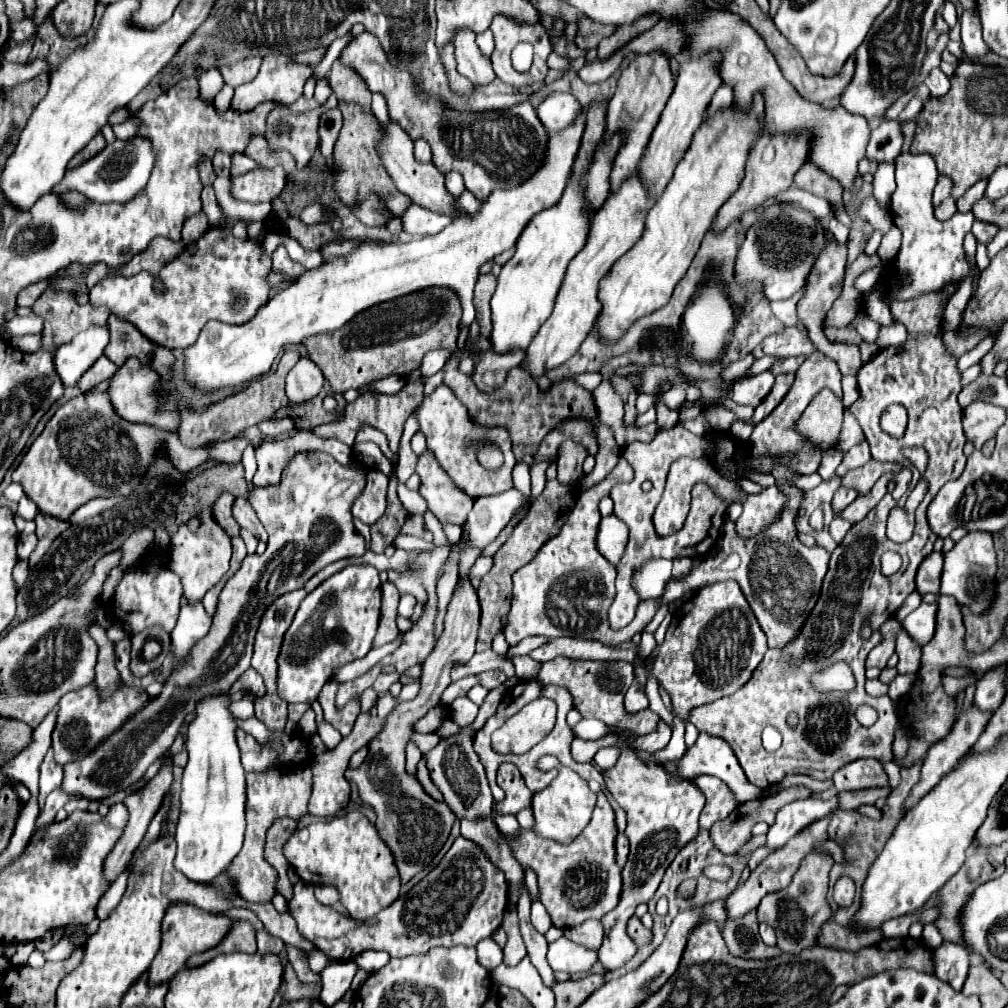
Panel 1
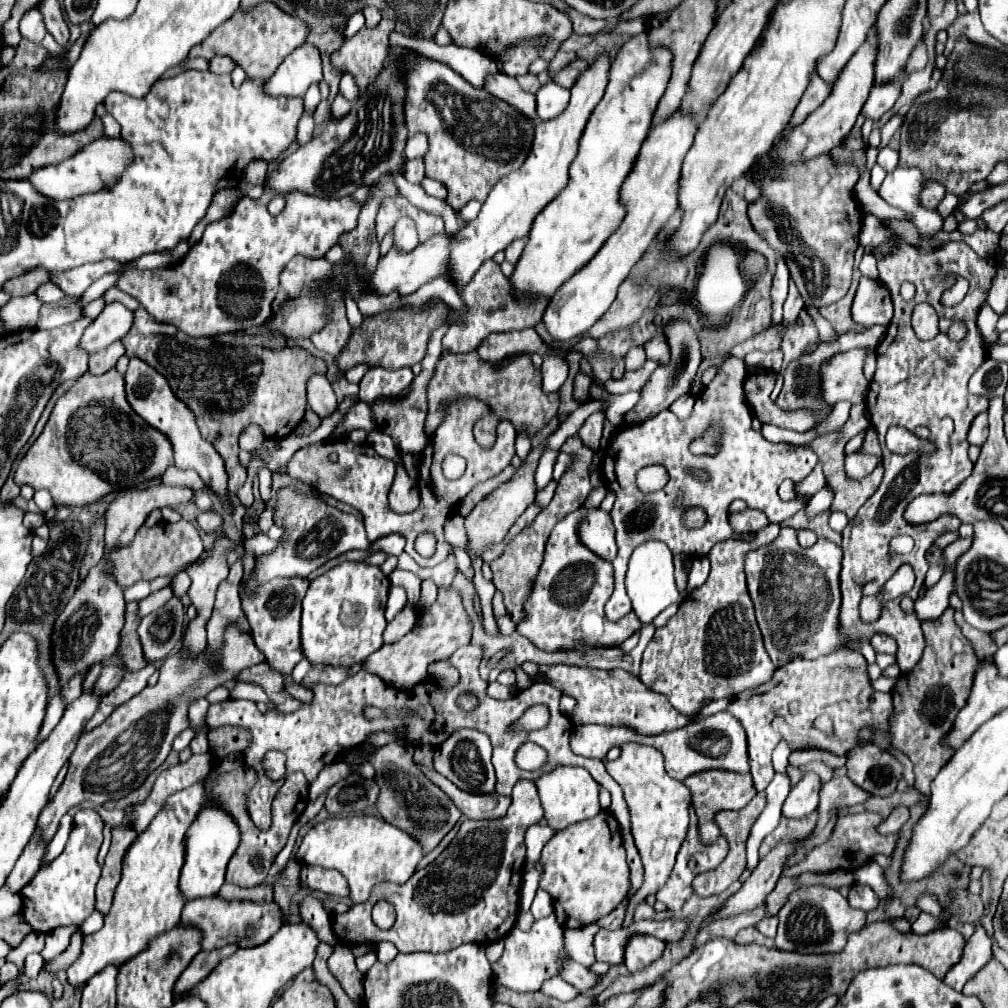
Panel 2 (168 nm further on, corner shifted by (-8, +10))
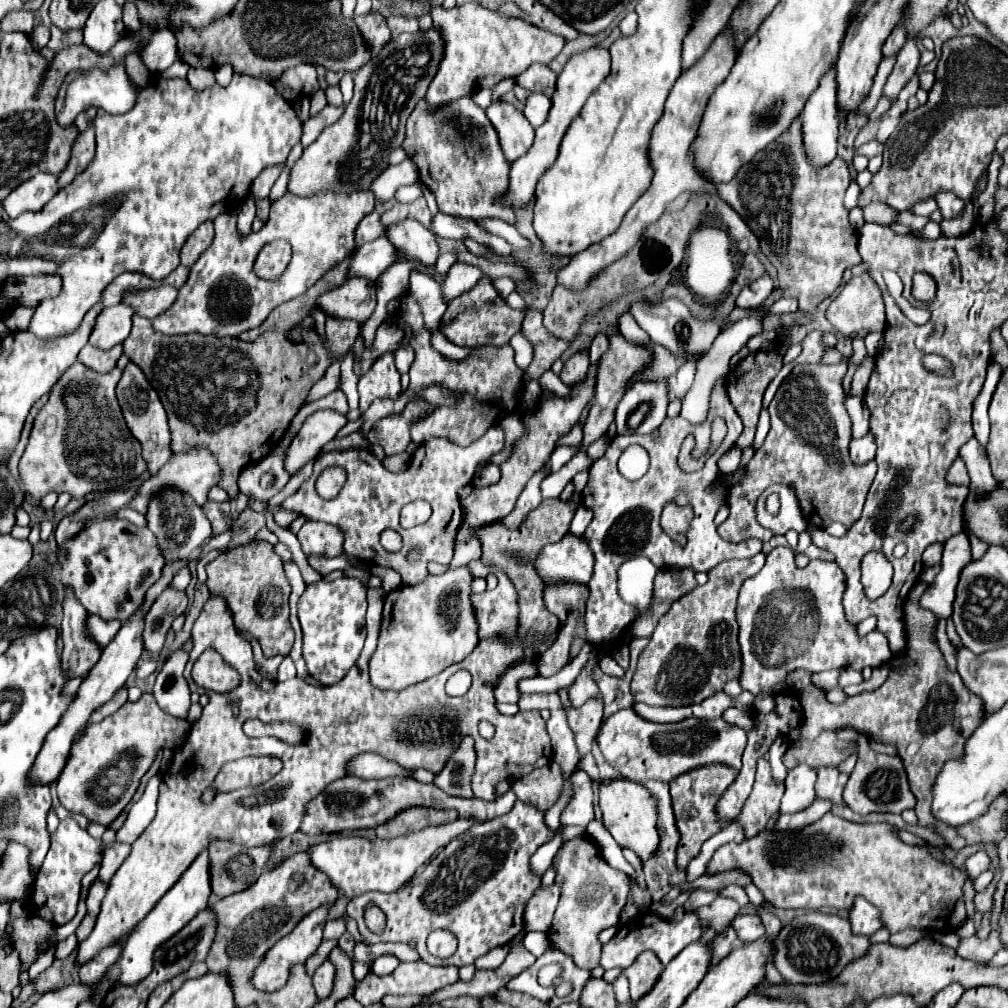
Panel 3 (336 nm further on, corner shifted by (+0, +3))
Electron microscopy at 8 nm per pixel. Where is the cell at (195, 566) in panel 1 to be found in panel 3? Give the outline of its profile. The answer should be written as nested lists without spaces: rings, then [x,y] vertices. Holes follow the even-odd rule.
[[[178,649],[160,669],[156,683],[154,683],[154,697],[162,711],[172,717],[186,719],[190,709],[190,689],[182,671],[186,667],[188,653]]]

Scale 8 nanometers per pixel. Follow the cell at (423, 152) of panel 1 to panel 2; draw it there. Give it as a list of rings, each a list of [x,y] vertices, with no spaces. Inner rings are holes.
[[[416,134],[412,138],[408,138],[406,142],[406,158],[414,160],[414,158],[422,158],[428,152],[428,136],[426,134]]]

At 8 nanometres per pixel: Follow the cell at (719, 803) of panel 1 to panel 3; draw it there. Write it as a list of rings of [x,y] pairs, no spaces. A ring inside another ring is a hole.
[[[714,763],[714,765],[702,765],[692,771],[686,771],[670,781],[672,809],[674,809],[676,827],[680,833],[680,841],[676,847],[676,867],[678,869],[686,869],[686,865],[700,853],[702,843],[722,829],[722,825],[716,823],[714,805],[716,805],[716,799],[720,799],[720,791],[724,791],[724,787],[728,787],[732,779],[736,779],[734,767]]]

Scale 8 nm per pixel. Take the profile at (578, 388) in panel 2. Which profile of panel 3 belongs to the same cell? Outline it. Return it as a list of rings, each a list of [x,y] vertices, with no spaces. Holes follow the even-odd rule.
[[[588,351],[576,353],[574,357],[570,357],[570,359],[564,363],[564,369],[562,369],[562,373],[560,373],[562,383],[566,383],[566,385],[578,383],[578,379],[582,379],[582,377],[586,375],[588,367],[590,367],[590,355],[588,355]]]

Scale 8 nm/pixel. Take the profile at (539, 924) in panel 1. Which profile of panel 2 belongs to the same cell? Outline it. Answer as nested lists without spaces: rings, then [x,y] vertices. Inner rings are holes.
[[[554,914],[536,920],[532,926],[532,932],[522,932],[518,928],[512,928],[508,932],[508,936],[504,938],[504,944],[506,944],[506,950],[504,950],[502,958],[492,964],[494,982],[500,986],[506,986],[510,990],[516,990],[516,992],[540,990],[540,986],[546,978],[552,978],[558,974],[560,960],[568,958],[562,948],[562,926],[558,924]]]

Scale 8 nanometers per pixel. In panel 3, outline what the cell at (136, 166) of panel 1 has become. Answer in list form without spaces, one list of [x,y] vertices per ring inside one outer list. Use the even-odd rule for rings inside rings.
[[[36,173],[32,179],[18,185],[4,201],[4,209],[10,219],[16,219],[24,211],[40,211],[56,193],[56,179],[58,175]]]

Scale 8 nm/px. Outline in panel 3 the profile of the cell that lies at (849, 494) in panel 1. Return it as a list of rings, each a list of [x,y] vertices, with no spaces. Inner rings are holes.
[[[866,433],[860,439],[852,439],[852,443],[850,443],[850,455],[852,455],[854,463],[872,461],[874,453],[876,453],[876,443],[874,443],[874,435],[872,433]]]

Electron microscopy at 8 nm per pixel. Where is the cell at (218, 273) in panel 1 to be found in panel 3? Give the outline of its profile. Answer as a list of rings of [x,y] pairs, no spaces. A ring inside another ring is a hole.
[[[318,191],[310,197],[298,197],[294,193],[284,193],[284,197],[278,199],[278,203],[272,203],[270,217],[264,223],[264,227],[258,233],[250,233],[248,237],[240,239],[236,231],[236,211],[232,213],[222,213],[214,219],[214,241],[212,245],[202,253],[202,257],[192,265],[192,273],[188,281],[180,287],[176,303],[162,313],[160,317],[154,319],[154,329],[162,335],[188,335],[188,333],[202,333],[202,335],[216,335],[216,337],[238,337],[240,333],[260,327],[264,319],[274,311],[278,305],[296,299],[298,295],[306,293],[318,279],[322,279],[324,273],[328,273],[332,267],[336,267],[346,255],[350,255],[356,247],[354,241],[354,231],[362,217],[374,211],[376,197],[372,191],[356,191],[348,195],[340,195],[334,191]],[[276,239],[284,239],[292,245],[294,257],[288,265],[288,269],[282,273],[280,279],[266,281],[260,279],[254,273],[254,261],[260,249],[266,243],[272,243]]]

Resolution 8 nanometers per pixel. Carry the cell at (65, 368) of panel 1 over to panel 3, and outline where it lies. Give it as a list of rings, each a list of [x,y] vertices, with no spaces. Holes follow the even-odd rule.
[[[128,305],[106,307],[96,319],[96,327],[90,335],[90,343],[100,349],[112,349],[118,343],[124,343],[124,339],[130,335],[132,317],[134,317],[134,309]]]

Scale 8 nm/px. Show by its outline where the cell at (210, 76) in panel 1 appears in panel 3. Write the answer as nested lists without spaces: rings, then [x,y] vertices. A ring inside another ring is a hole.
[[[178,59],[178,61],[174,61],[174,63],[162,73],[162,77],[168,77],[168,79],[172,79],[172,77],[186,77],[186,73],[188,73],[188,65]]]

